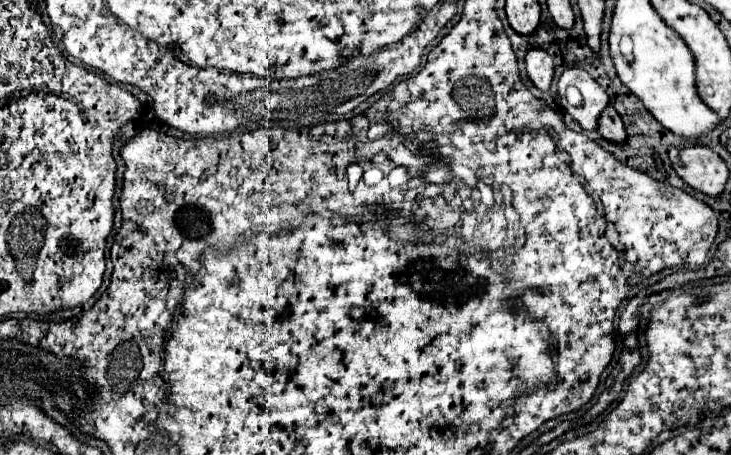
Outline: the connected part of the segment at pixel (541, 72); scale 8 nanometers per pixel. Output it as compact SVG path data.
M531 46L525 56L525 62L527 62L527 74L533 80L533 84L539 90L549 90L555 74L555 66L553 60L547 56L547 52L539 46Z

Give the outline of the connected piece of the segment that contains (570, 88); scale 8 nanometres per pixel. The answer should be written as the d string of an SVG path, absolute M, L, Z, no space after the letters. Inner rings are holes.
M565 68L557 80L559 104L565 108L583 130L595 130L597 118L609 104L607 92L581 68Z

